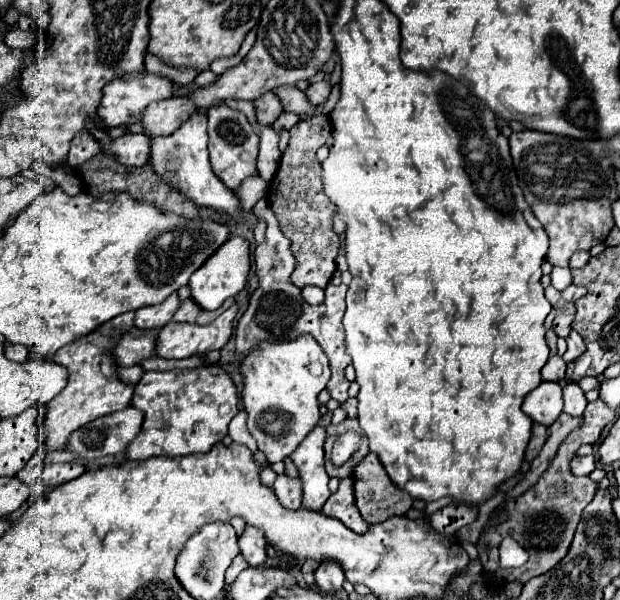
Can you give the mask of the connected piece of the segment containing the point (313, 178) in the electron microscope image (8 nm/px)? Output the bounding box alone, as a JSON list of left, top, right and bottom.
[268,115,340,289]

